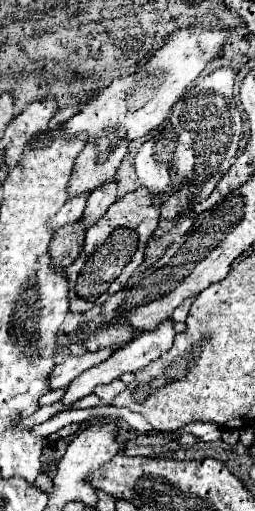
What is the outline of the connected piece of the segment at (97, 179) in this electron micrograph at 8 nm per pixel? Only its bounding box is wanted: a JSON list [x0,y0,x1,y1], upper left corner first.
[67,141,127,199]

